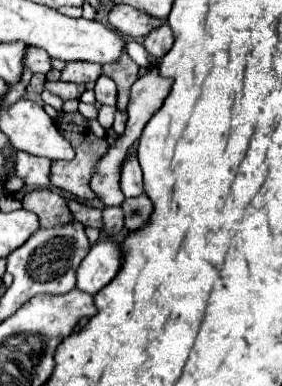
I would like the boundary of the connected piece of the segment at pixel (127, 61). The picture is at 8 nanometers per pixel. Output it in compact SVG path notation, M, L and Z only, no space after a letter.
M123 51L121 59L117 59L117 63L107 63L101 67L103 67L103 75L111 77L117 83L117 91L119 91L117 107L125 109L127 101L129 101L129 89L139 77L139 65L127 55L127 51Z

